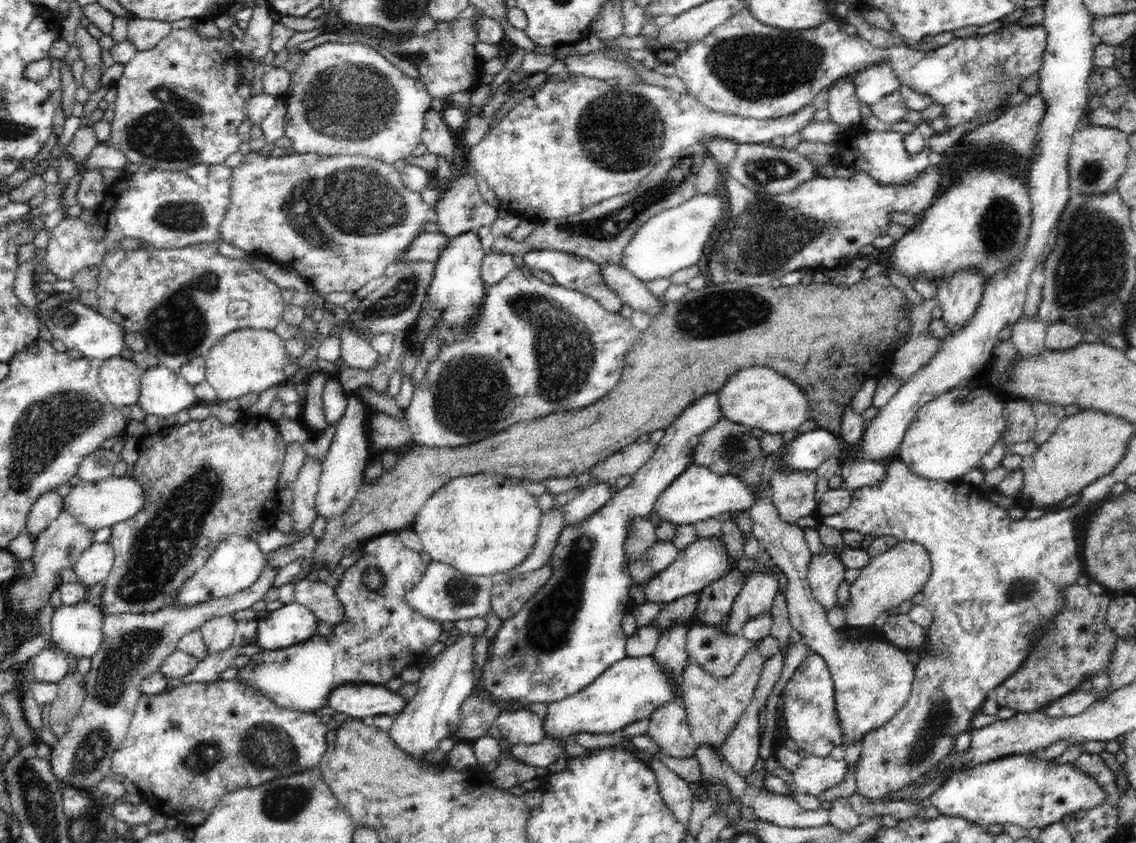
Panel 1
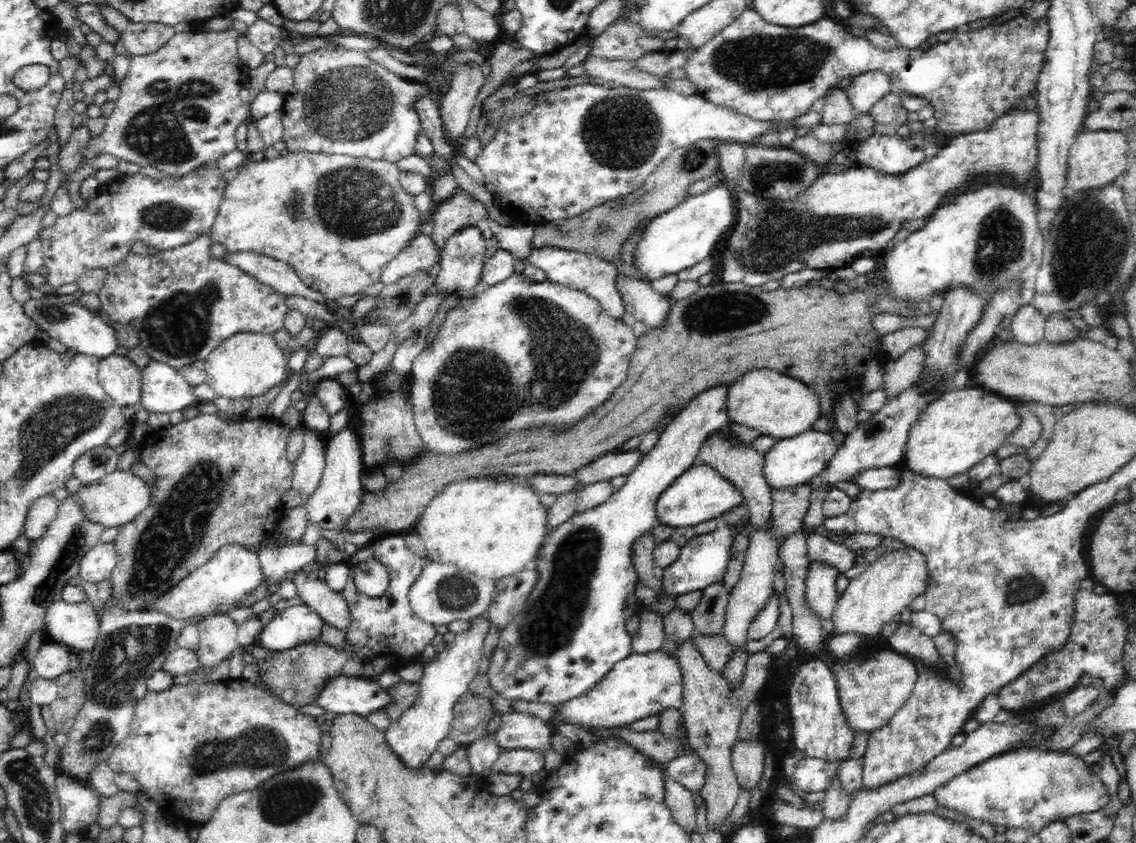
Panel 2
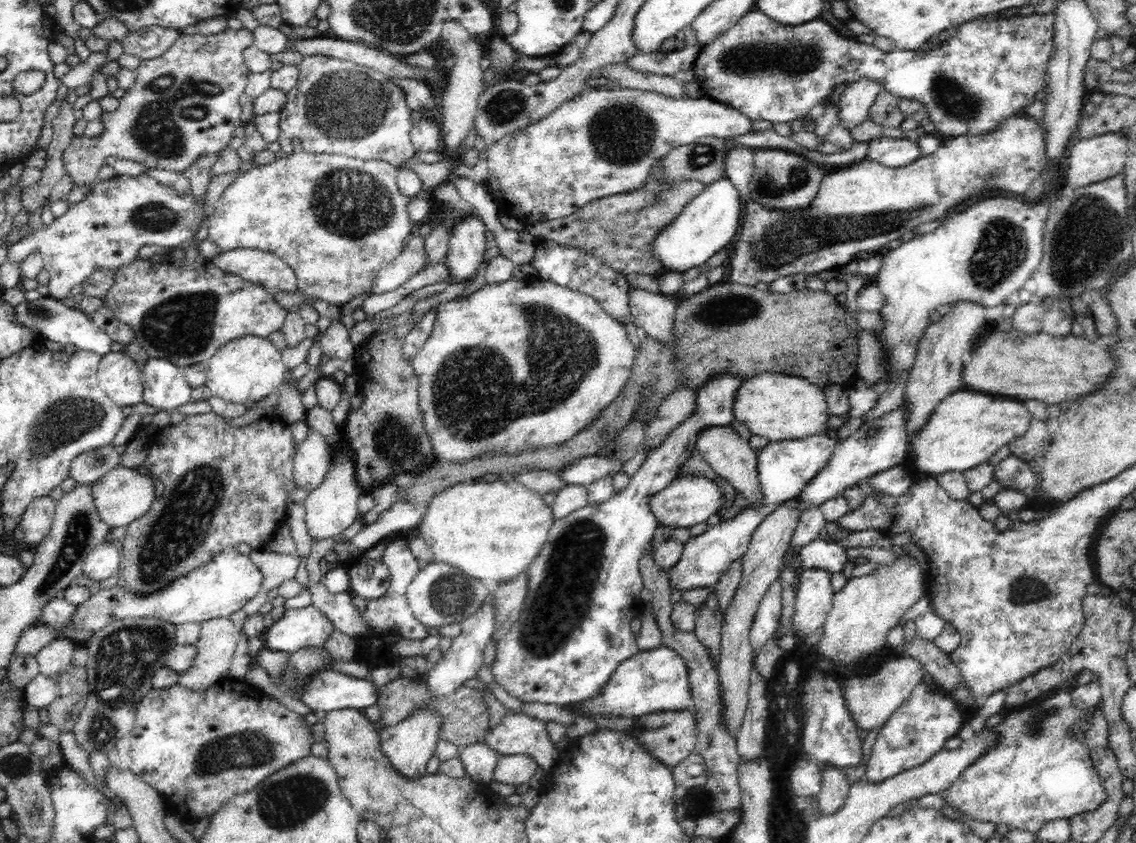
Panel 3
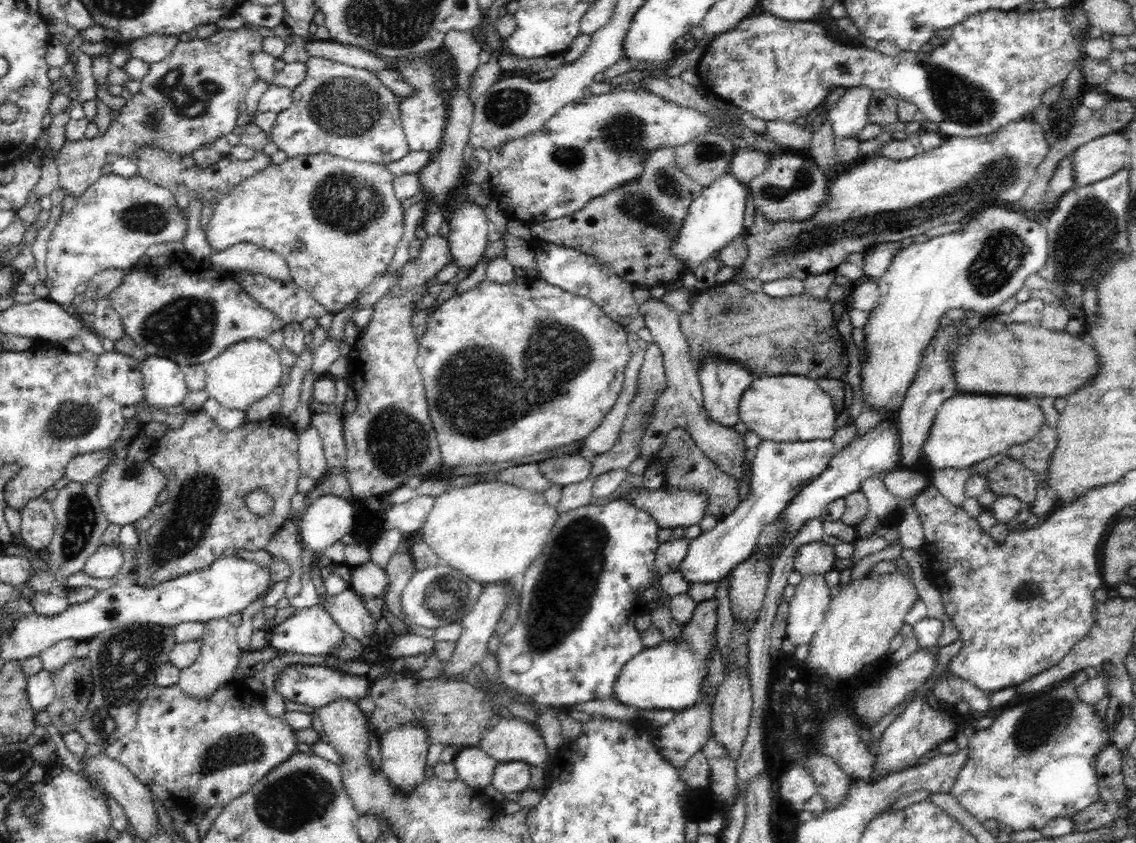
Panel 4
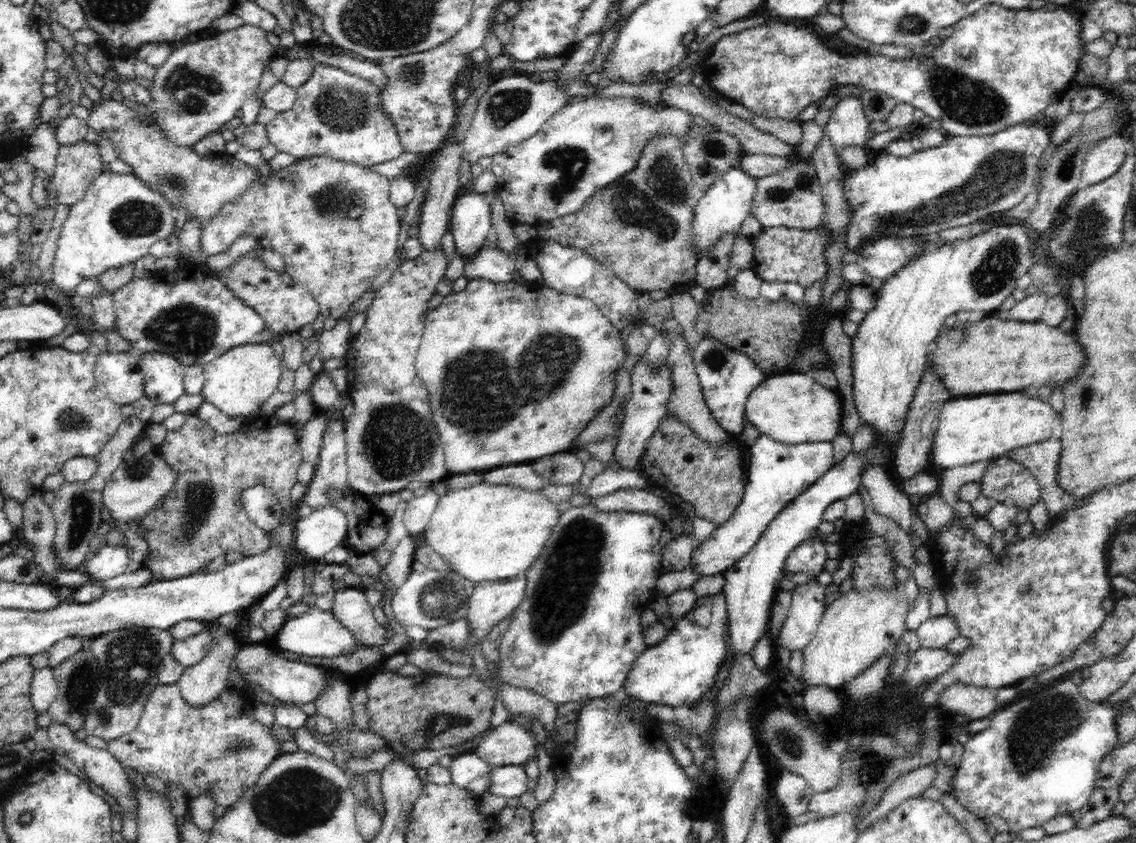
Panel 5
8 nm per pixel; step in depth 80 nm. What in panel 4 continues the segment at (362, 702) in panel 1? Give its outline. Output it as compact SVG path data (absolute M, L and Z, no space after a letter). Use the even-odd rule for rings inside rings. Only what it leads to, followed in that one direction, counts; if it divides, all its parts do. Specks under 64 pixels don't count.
M296 663L286 666L282 674L276 678L276 691L284 700L292 701L312 707L316 710L322 706L328 706L330 702L336 700L352 700L355 704L360 699L370 696L370 686L372 681L365 676L353 676L341 671L334 671L321 665L302 665Z

